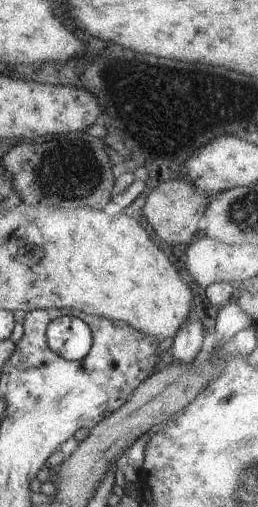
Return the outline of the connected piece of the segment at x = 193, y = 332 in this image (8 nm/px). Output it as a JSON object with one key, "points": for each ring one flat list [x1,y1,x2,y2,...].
{"points":[[195,313,191,314,175,334,174,343,171,346,173,361,187,363,194,360,201,350,202,340,206,334,204,324]]}

